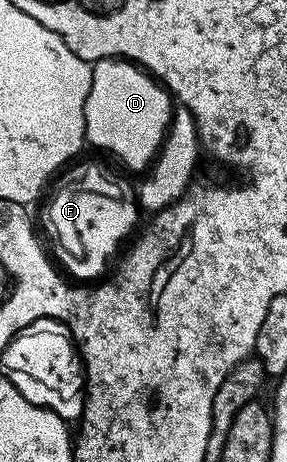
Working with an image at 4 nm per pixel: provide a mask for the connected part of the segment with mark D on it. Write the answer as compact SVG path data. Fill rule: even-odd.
M43 19L41 23L49 33L55 33L61 43L69 47L69 53L77 57L77 61L89 73L89 89L81 105L83 119L83 137L81 143L87 147L97 145L101 149L99 171L113 171L111 179L117 179L123 187L133 187L133 197L137 201L145 201L145 187L157 175L161 159L171 141L175 123L179 113L185 113L193 127L195 155L189 175L185 179L185 187L179 187L179 193L173 195L163 207L173 207L179 203L187 203L195 191L243 191L243 187L255 187L255 175L247 171L247 167L239 167L239 163L227 163L227 159L219 159L207 143L203 143L203 127L199 127L199 111L155 71L155 67L147 67L143 59L135 59L135 55L123 55L123 51L115 51L115 55L79 55L55 27L47 27Z

